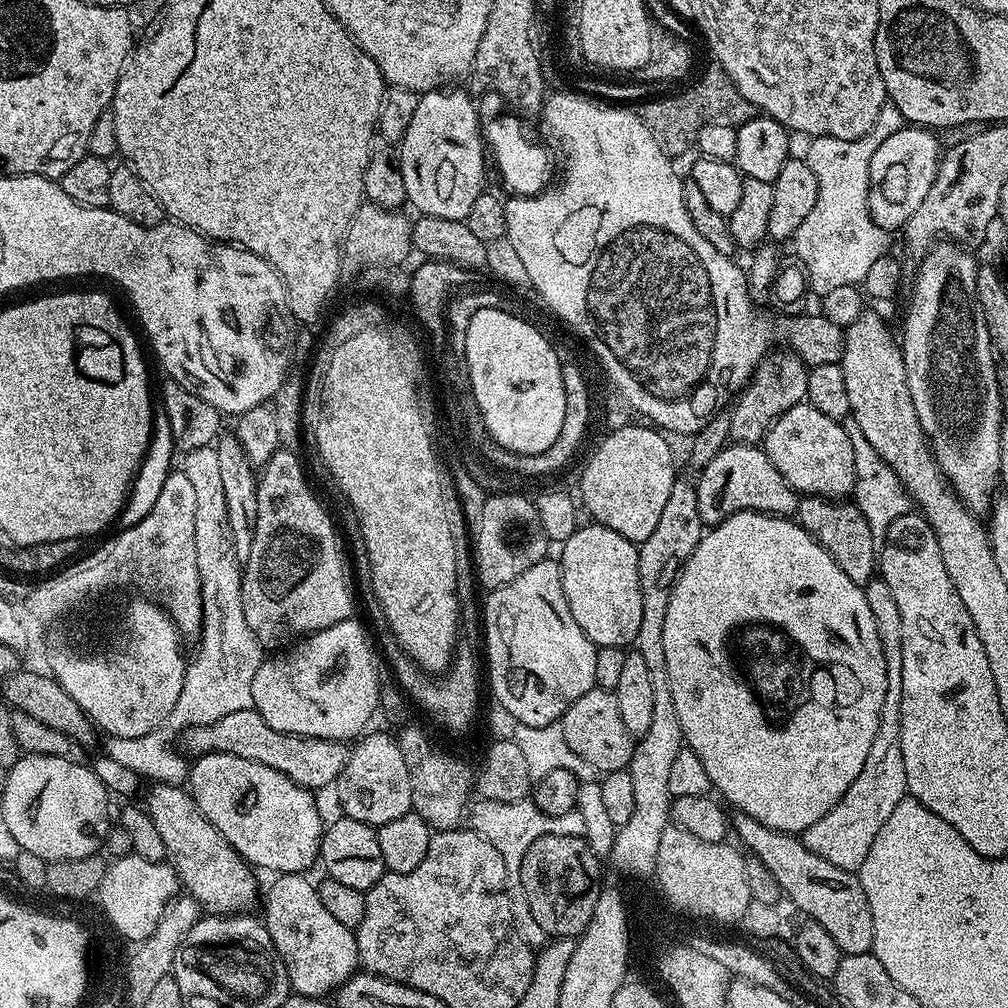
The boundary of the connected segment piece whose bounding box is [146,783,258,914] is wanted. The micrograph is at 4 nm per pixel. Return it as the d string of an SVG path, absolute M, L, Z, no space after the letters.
M157 783L151 787L146 811L154 826L158 826L162 842L166 842L167 859L175 868L183 891L193 896L201 909L212 914L240 914L251 909L248 907L258 900L257 873L248 861L233 850L222 834L218 834L216 827L200 813L199 806L183 787Z

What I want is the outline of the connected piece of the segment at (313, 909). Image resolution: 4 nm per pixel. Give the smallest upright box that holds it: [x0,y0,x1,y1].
[262,872,361,998]

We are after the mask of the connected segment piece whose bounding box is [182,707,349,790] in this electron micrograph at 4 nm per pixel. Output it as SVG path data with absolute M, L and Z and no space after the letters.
M253 707L226 714L226 718L218 718L218 722L213 724L189 727L183 733L182 739L185 748L183 751L192 752L193 757L205 756L208 752L225 752L238 758L250 758L250 762L262 762L270 766L270 770L286 774L286 778L309 790L331 789L348 761L349 753L349 749L339 740L295 736L282 730L274 730L266 726L266 718L262 718L262 714L258 714Z

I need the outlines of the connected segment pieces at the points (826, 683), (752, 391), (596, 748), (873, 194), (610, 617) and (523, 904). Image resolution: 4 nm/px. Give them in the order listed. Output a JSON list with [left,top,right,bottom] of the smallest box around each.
[[662,512,886,834],[730,351,809,445],[558,688,634,774],[868,126,942,230],[558,522,642,648],[466,797,586,950]]

